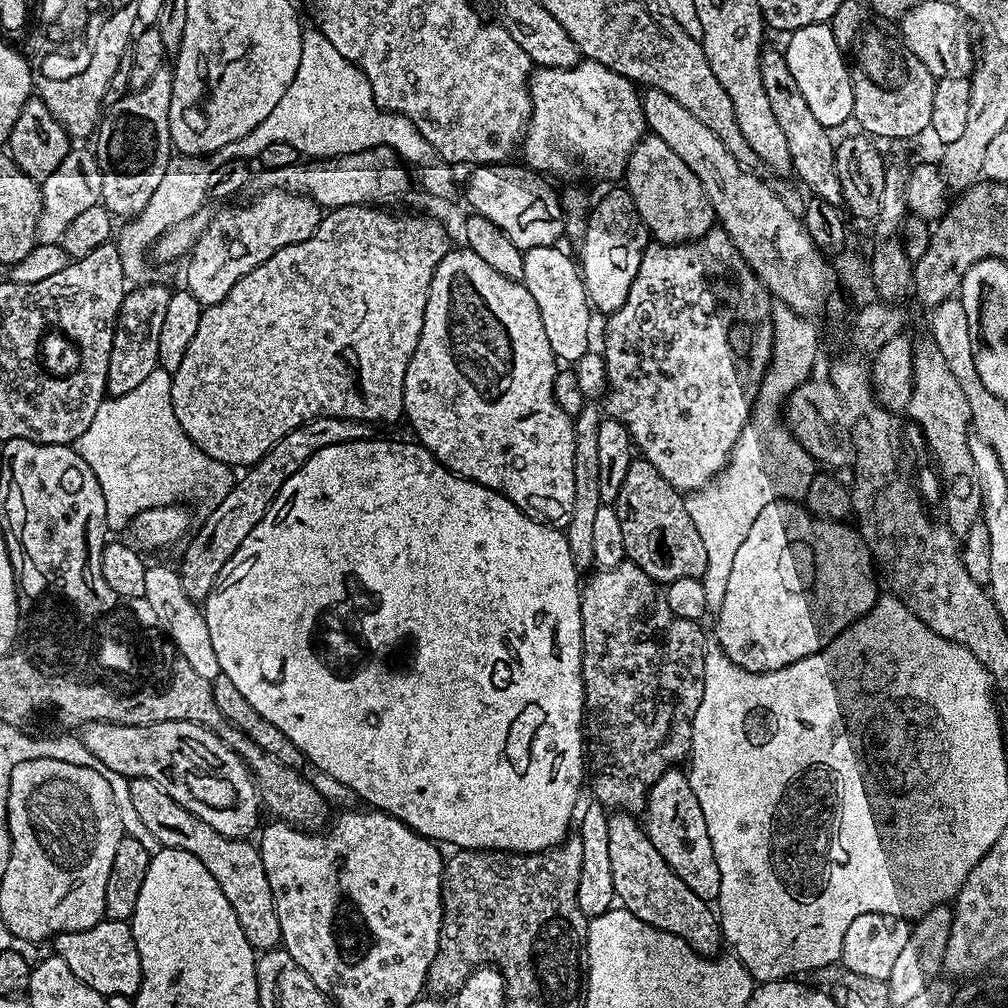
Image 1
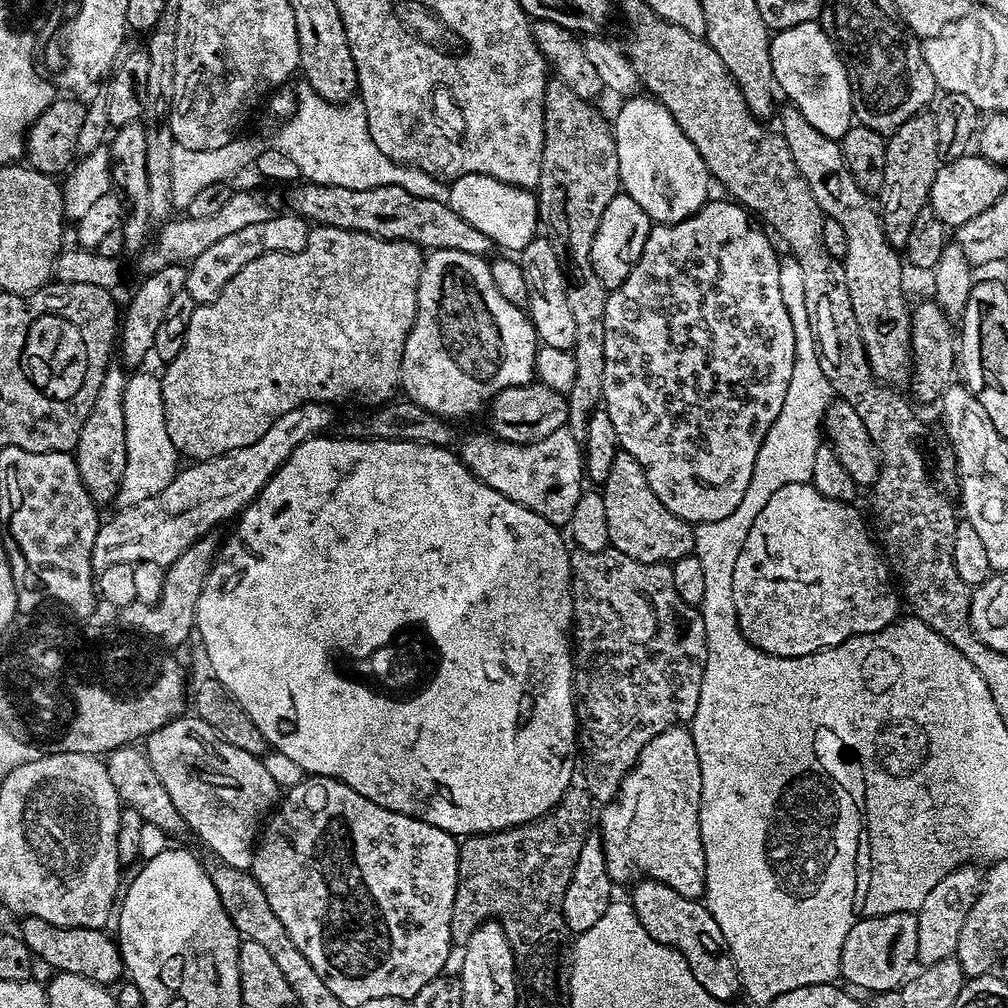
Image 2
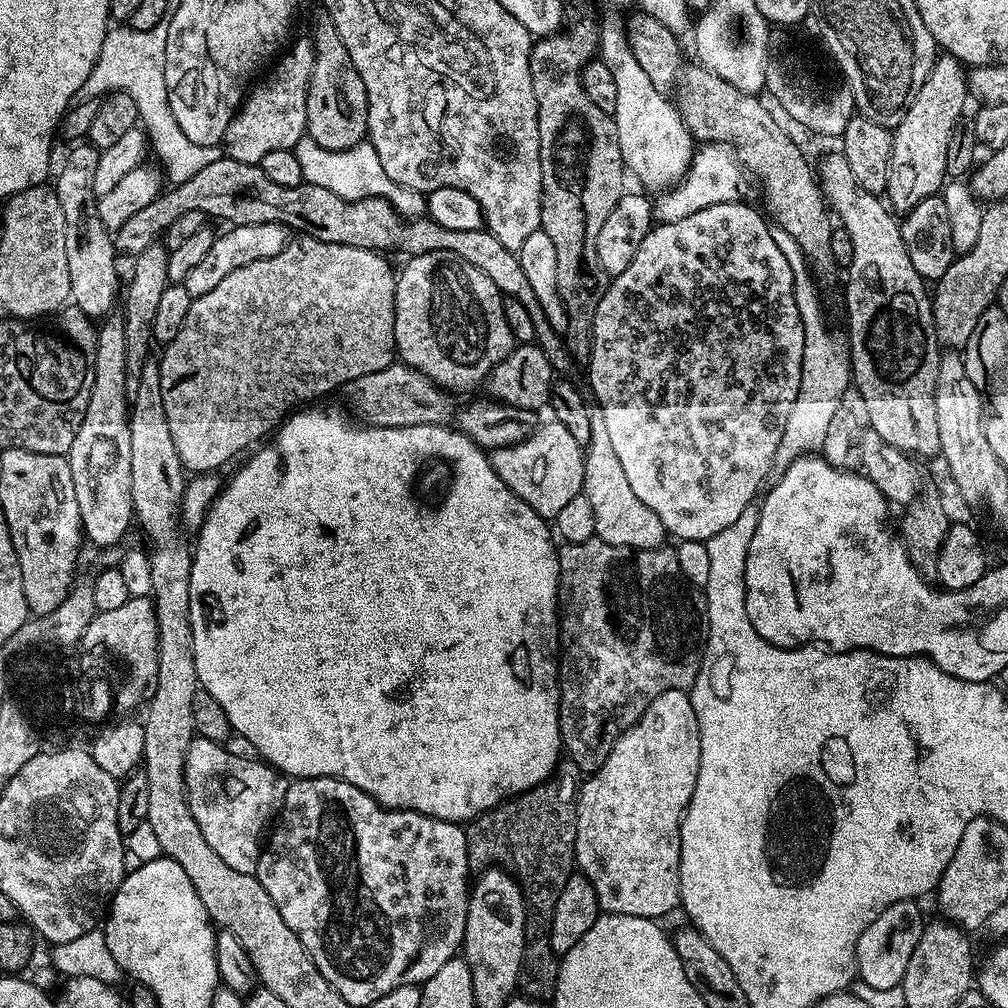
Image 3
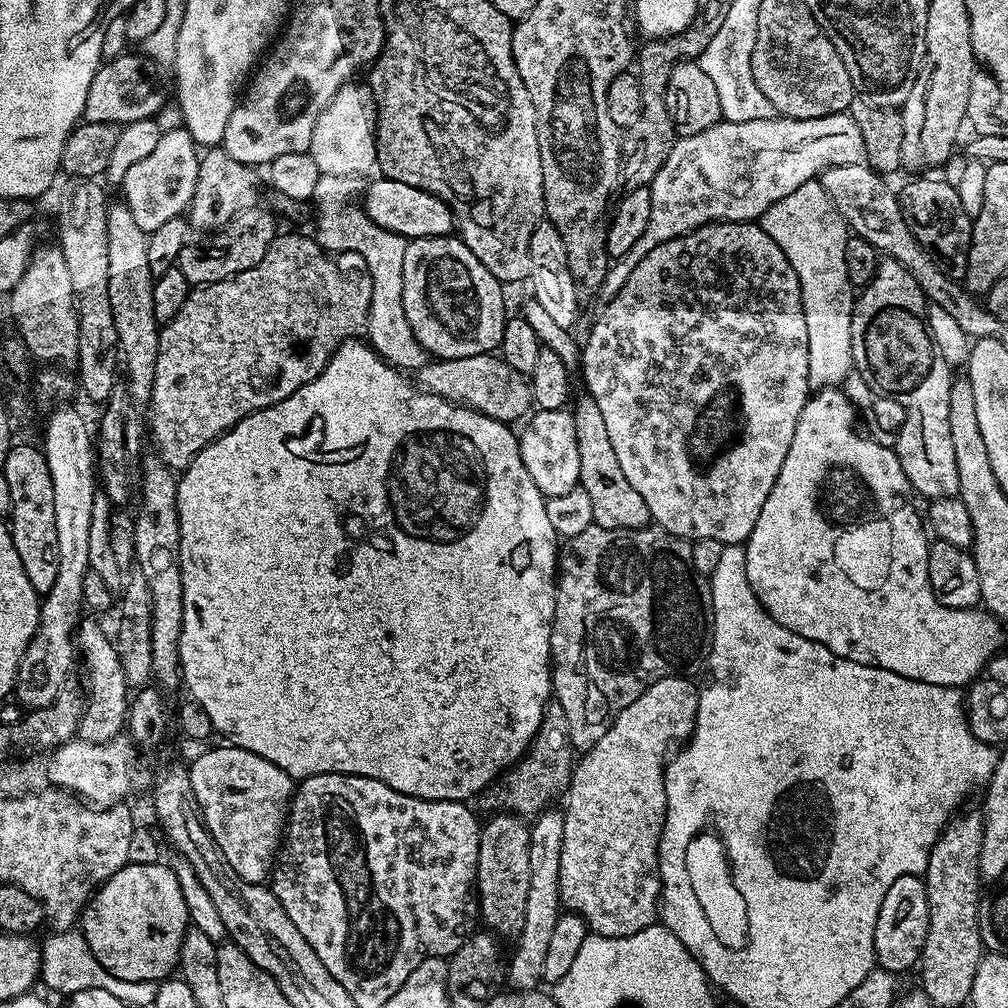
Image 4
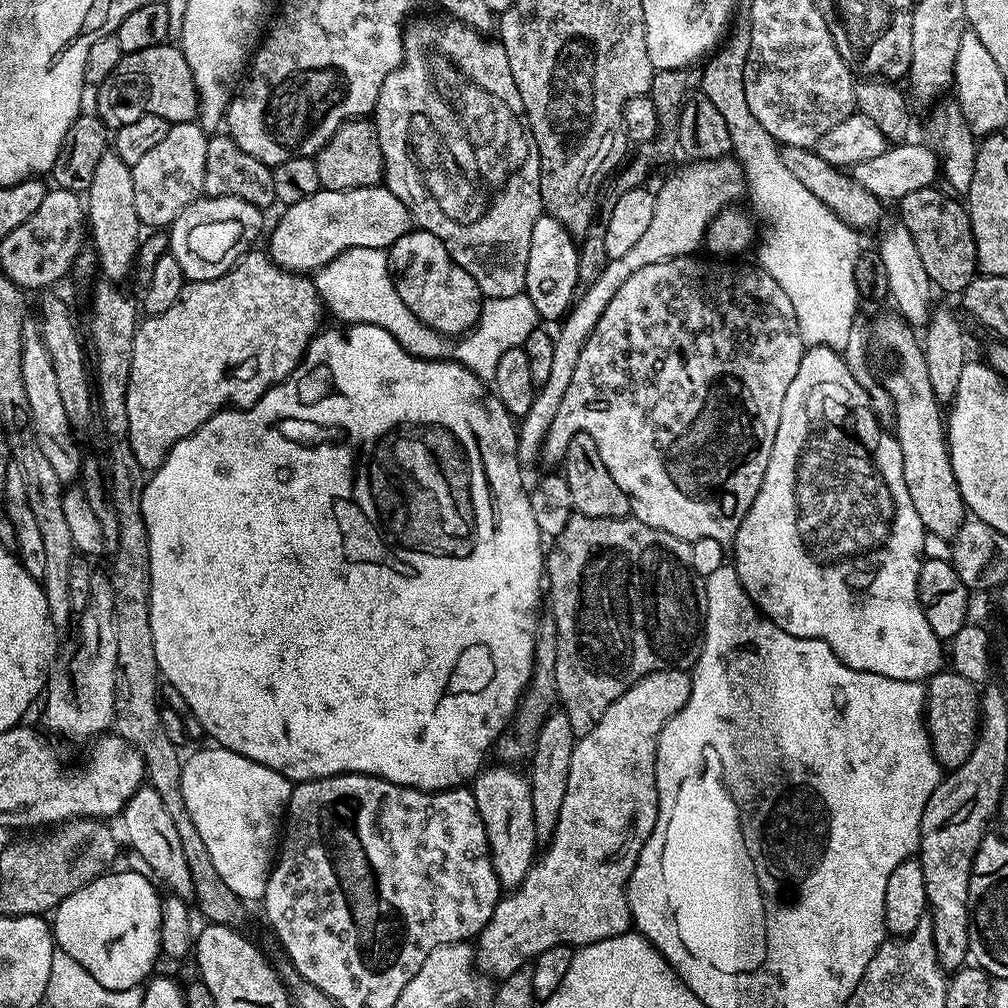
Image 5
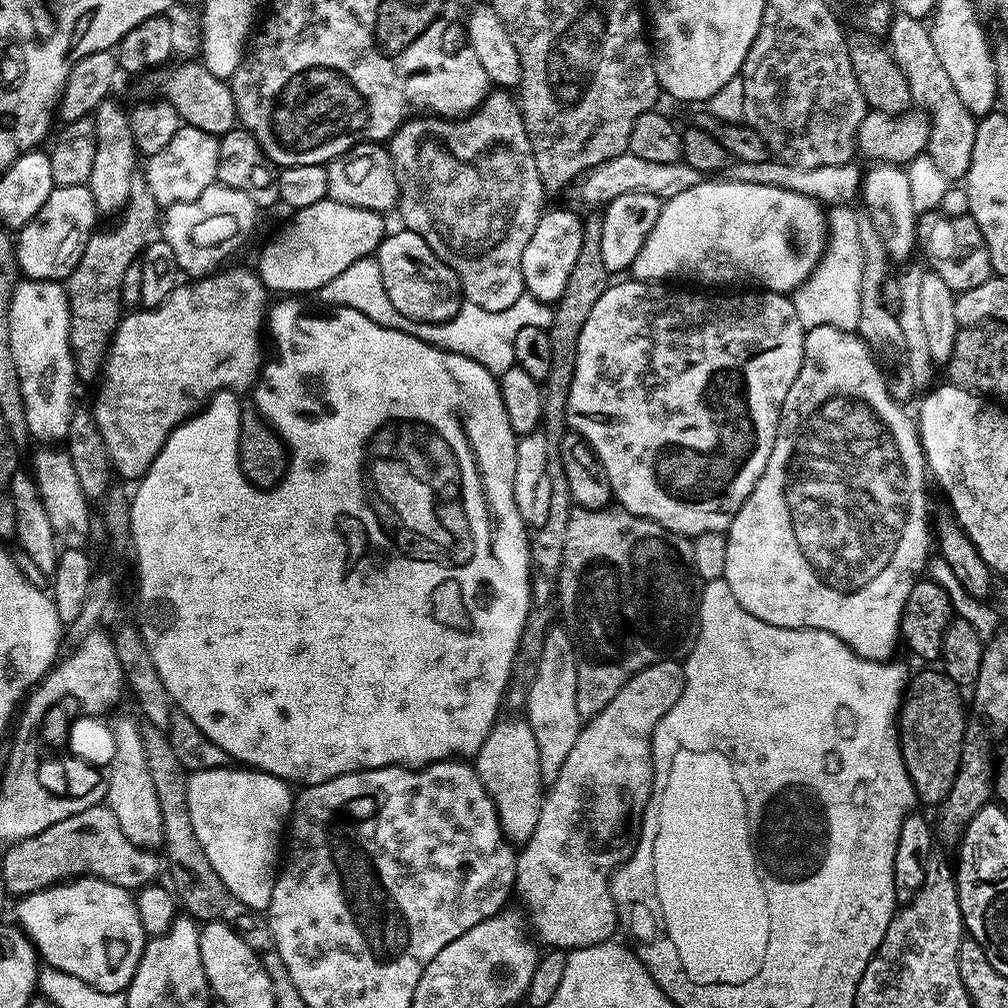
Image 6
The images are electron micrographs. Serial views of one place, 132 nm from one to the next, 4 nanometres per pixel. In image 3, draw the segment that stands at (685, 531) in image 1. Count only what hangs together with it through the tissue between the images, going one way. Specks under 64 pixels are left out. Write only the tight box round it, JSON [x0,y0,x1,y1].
[582,406,666,548]

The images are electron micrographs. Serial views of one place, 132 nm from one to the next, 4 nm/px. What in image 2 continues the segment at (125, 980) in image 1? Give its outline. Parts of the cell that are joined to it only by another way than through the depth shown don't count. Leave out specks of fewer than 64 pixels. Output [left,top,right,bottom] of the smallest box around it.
[18,916,125,986]

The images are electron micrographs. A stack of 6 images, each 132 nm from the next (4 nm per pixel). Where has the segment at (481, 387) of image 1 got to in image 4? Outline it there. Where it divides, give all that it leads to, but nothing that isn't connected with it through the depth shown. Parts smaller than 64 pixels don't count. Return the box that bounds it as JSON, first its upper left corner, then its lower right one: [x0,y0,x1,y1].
[400,235,580,498]

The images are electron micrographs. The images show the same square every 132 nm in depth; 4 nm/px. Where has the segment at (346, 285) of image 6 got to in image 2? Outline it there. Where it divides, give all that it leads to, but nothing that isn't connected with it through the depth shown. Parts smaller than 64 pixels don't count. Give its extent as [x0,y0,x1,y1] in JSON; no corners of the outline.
[274,87,448,202]

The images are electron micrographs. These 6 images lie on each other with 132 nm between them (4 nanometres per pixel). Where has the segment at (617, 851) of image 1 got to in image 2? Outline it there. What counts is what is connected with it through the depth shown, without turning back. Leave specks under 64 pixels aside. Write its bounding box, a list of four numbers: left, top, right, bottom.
[630,878,742,1001]

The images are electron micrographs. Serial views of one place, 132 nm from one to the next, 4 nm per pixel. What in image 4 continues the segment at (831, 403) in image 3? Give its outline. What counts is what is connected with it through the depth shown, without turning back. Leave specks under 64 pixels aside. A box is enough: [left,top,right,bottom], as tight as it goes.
[758,179,854,390]

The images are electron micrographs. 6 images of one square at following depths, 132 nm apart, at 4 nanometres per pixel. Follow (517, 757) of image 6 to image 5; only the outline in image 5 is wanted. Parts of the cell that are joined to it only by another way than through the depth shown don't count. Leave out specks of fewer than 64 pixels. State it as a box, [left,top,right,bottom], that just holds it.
[470,766,538,890]

